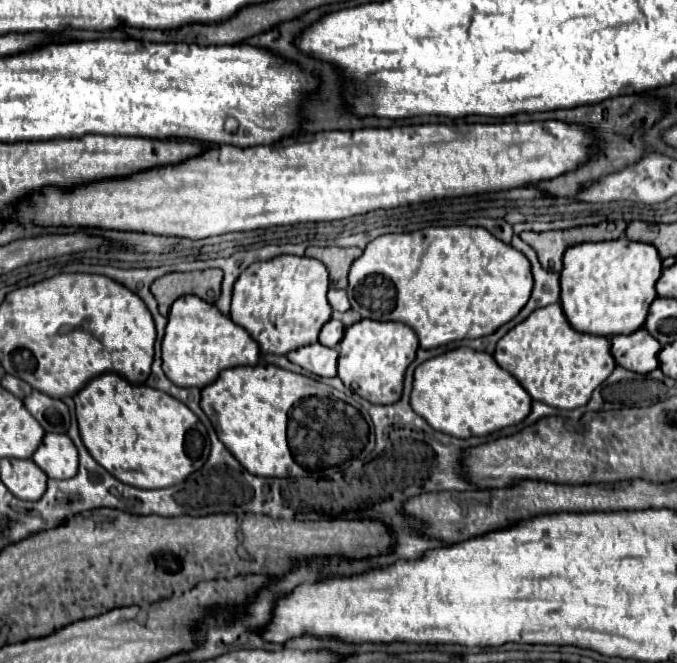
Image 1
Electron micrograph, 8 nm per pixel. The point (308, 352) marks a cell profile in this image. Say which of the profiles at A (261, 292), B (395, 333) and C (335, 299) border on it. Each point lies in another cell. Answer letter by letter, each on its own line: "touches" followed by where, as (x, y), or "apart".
A: touches (301, 346)
B: touches (337, 361)
C: apart

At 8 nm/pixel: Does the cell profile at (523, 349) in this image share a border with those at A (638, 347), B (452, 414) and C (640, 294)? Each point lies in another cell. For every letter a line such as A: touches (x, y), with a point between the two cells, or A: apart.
A: touches (611, 353)
B: touches (512, 375)
C: touches (578, 330)

